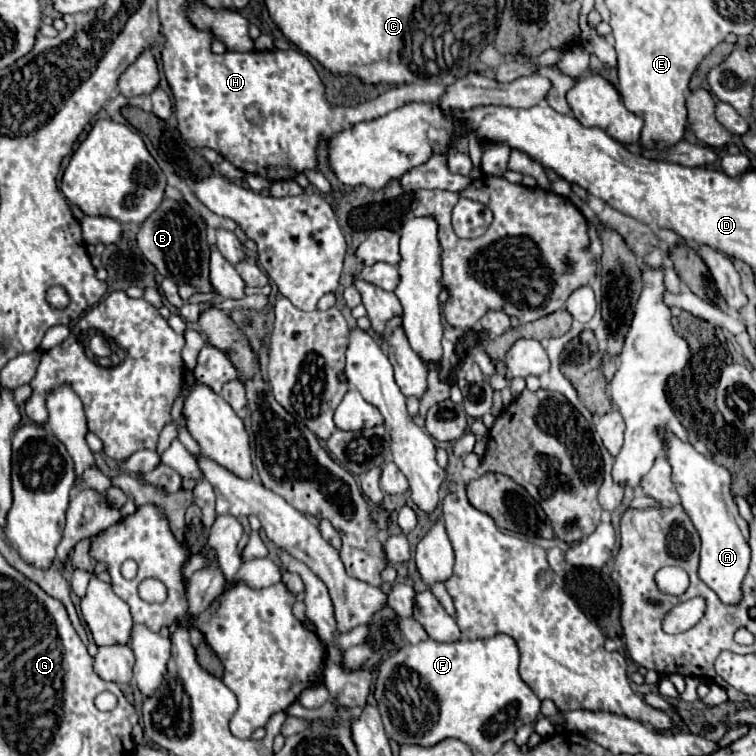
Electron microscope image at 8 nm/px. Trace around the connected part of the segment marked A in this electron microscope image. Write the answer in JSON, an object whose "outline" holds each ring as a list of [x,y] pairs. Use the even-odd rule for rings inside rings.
{"outline":[[[669,438],[669,464],[673,468],[673,482],[681,496],[681,506],[691,518],[701,536],[701,562],[699,578],[717,592],[723,604],[739,604],[743,598],[741,584],[747,576],[751,560],[749,525],[742,518],[731,496],[731,474],[727,468],[695,452],[691,444],[679,438]]]}

